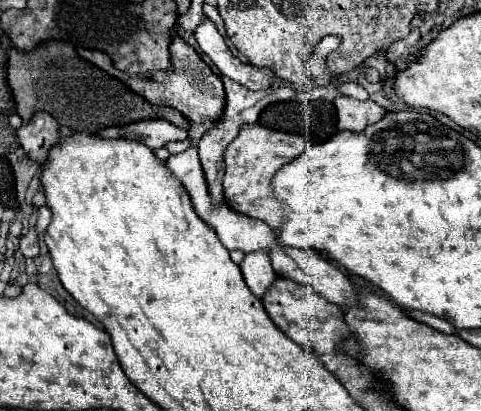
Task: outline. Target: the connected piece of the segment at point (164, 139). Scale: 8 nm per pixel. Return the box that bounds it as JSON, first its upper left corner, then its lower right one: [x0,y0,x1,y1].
[98,119,188,149]

